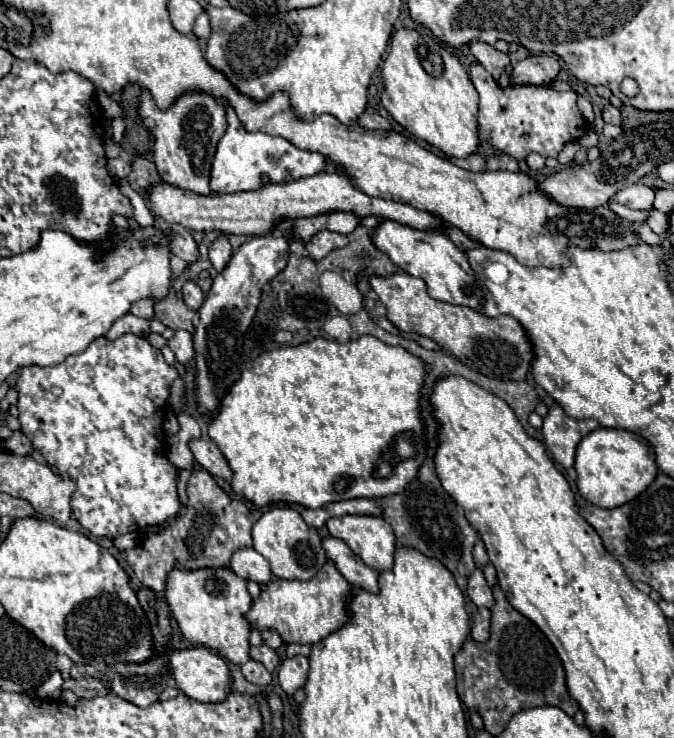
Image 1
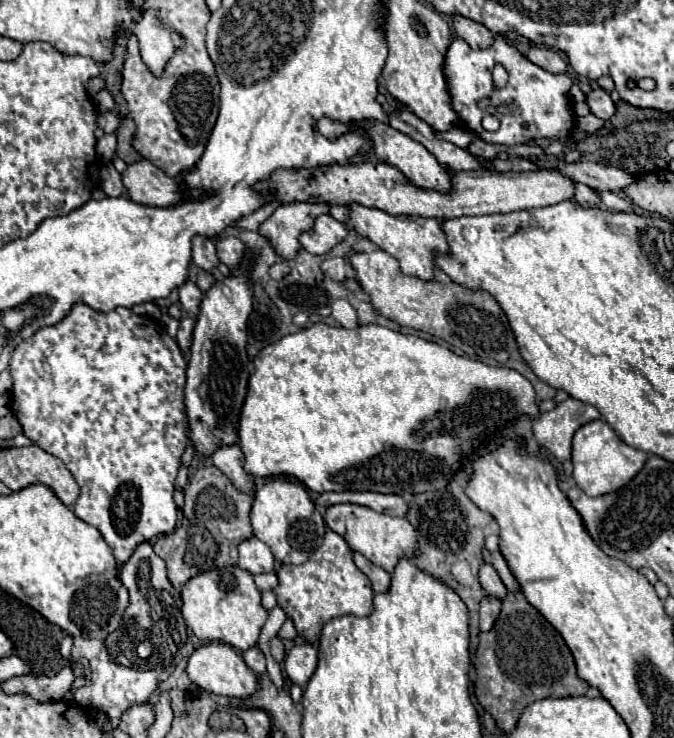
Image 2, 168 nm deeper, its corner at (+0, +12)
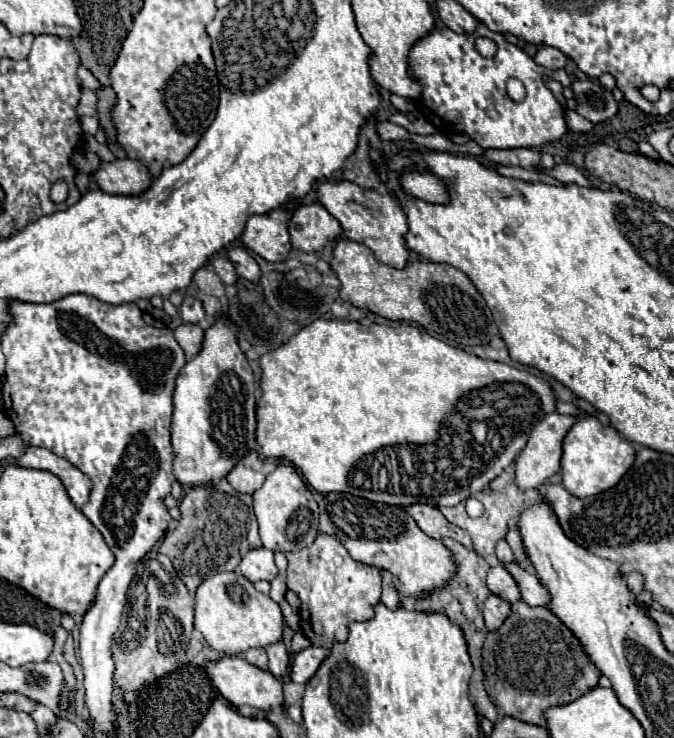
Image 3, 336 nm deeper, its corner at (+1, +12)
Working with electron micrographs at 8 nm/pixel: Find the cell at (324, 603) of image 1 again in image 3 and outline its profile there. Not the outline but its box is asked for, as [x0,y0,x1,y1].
[286,534,380,648]

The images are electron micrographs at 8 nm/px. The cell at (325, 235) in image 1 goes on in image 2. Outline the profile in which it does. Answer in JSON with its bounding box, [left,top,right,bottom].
[299,214,347,254]

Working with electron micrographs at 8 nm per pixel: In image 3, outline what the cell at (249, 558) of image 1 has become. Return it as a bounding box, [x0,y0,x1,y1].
[240,548,278,582]

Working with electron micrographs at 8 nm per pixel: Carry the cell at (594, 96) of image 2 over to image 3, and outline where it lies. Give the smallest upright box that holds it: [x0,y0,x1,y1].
[572,80,618,124]

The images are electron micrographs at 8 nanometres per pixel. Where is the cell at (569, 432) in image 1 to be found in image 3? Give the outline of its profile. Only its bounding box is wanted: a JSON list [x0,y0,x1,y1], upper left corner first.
[516,412,608,490]

